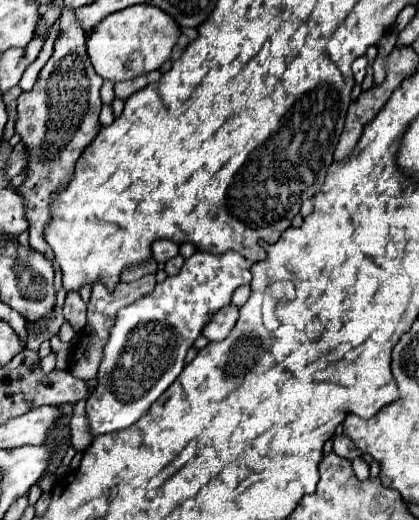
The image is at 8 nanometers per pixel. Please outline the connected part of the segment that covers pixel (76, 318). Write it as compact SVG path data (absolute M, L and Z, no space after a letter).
M67 293L65 305L63 305L63 317L65 317L65 321L75 331L81 331L85 327L85 315L87 315L87 307L85 307L83 299L79 297L79 293Z

